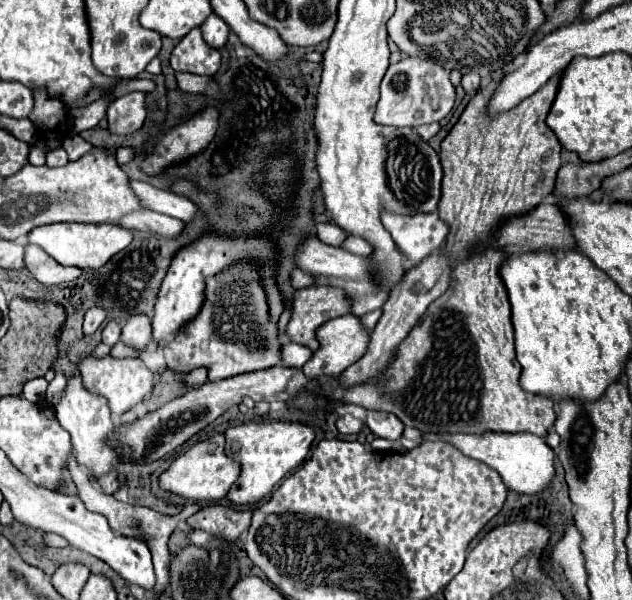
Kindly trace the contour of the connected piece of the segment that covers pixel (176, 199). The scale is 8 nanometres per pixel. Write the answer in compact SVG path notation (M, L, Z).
M137 180L131 182L131 190L139 198L141 206L147 210L169 214L169 216L179 218L179 220L193 220L189 216L195 214L195 204L189 202L185 196L163 192L163 190L153 188L147 182L137 182Z

